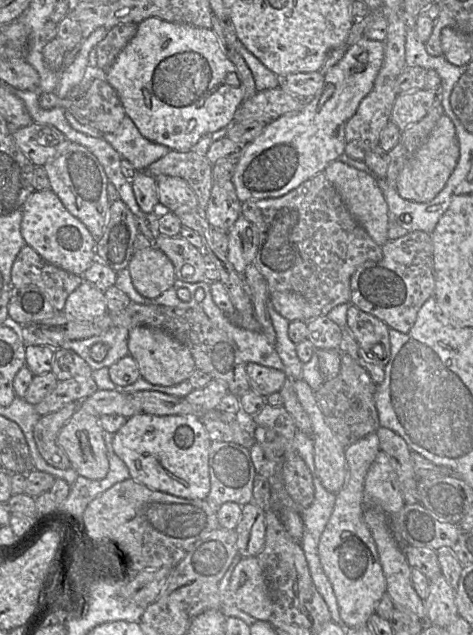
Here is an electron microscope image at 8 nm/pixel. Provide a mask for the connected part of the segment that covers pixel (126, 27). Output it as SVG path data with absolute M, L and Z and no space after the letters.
M125 23L112 27L106 37L96 46L97 66L105 72L111 67L119 53L135 36L138 24Z

